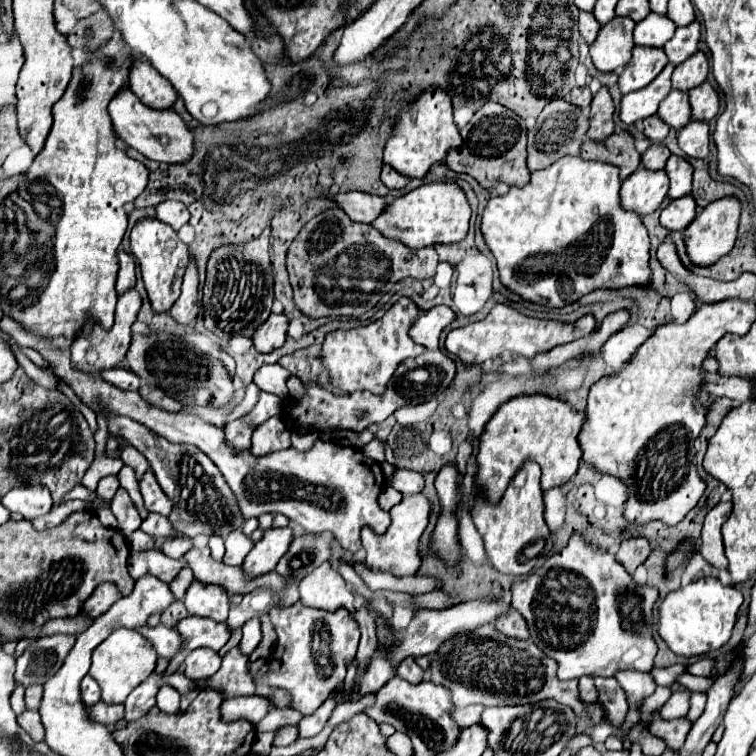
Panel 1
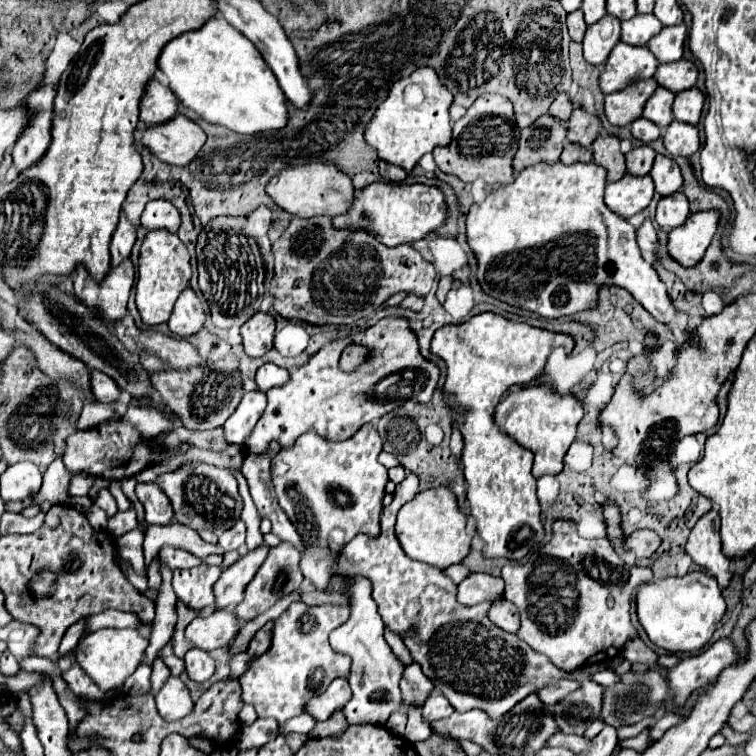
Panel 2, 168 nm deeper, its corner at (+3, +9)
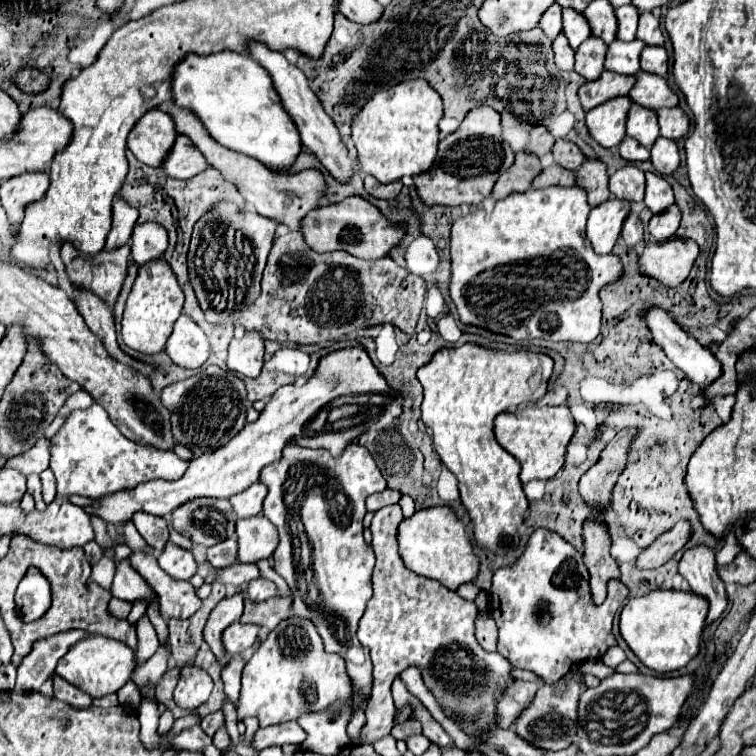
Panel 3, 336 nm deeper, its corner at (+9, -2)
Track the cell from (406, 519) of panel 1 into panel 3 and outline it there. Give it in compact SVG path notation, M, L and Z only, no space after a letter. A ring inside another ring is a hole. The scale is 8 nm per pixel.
M426 507L416 511L412 517L402 519L396 539L400 545L400 557L410 571L436 579L452 591L456 591L462 583L470 583L478 573L478 557L474 555L462 521L450 507Z

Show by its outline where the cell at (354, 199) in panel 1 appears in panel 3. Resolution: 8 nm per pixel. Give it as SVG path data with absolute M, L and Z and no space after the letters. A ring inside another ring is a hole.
M170 105L168 113L174 117L176 121L176 131L184 133L190 137L190 141L202 151L202 155L206 157L208 163L212 163L228 181L236 183L236 187L240 189L242 197L248 201L248 205L252 205L260 215L274 219L276 223L284 223L288 225L292 231L300 231L300 223L304 219L304 215L316 207L320 207L320 199L326 195L326 179L324 173L318 169L306 169L300 173L286 173L286 171L272 171L270 167L264 167L264 163L244 155L244 153L236 153L230 151L226 147L222 147L220 143L216 143L208 131L202 127L202 123L186 109L180 109L176 105Z

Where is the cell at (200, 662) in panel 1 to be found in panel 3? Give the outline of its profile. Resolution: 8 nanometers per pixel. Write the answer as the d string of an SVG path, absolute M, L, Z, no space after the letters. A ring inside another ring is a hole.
M188 665L180 671L180 679L174 689L174 701L180 707L196 709L208 699L208 695L212 693L212 687L214 683L204 669L196 665Z

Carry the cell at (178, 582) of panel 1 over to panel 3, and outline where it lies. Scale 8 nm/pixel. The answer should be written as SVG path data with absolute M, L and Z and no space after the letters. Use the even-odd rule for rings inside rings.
M112 597L108 609L110 609L110 613L112 613L114 617L118 617L118 619L126 619L128 613L130 613L130 609L132 609L132 603L124 603L124 599L116 599L116 597Z

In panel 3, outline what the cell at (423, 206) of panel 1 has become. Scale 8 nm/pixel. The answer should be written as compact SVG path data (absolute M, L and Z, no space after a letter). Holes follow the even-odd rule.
M352 195L340 203L310 211L302 221L302 233L306 237L306 243L318 253L344 249L362 259L380 259L406 237L406 225L390 223L390 219L382 215L382 211L368 199Z

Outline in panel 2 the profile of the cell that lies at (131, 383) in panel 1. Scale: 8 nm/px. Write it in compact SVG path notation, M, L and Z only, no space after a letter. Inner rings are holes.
M90 370L90 390L96 402L106 402L106 404L114 402L120 396L120 388L116 388L114 380L110 380L110 376L98 370Z

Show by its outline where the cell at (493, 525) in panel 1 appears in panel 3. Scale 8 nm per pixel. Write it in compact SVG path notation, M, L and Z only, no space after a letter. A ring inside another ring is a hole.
M464 343L462 347L450 347L450 349L444 347L444 349L436 351L436 353L432 355L432 359L418 369L418 379L420 379L422 387L424 387L422 421L426 423L426 427L432 429L434 447L436 447L436 453L440 455L442 463L456 475L456 479L458 479L458 483L460 483L462 505L464 505L466 511L470 513L470 523L472 523L472 527L474 527L476 545L478 545L482 551L486 551L486 553L506 555L506 553L514 551L514 549L518 547L518 543L520 543L518 527L524 523L524 515L526 515L526 511L528 511L528 499L526 499L526 495L524 495L522 481L520 481L520 463L518 463L512 455L508 455L506 449L502 449L502 447L496 443L496 437L494 437L494 431L492 431L494 419L496 419L498 413L508 411L508 409L514 409L514 407L518 407L520 403L524 403L526 399L534 399L534 403L536 403L538 399L542 399L544 393L546 393L546 389L548 389L548 379L552 377L552 371L554 371L554 361L552 361L548 355L544 355L544 353L534 353L534 351L524 351L524 349L522 349L522 351L512 351L512 353L508 353L508 351L502 351L502 349L486 349L486 347L482 347L482 345L476 345L476 343Z

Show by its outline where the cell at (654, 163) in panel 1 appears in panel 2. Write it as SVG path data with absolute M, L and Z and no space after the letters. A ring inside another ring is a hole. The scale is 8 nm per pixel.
M638 146L626 154L626 172L632 176L646 176L652 168L656 152L650 146Z

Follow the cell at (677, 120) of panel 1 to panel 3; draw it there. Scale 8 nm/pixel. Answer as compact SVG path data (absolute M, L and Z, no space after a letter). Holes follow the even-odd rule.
M632 105L626 121L626 135L634 137L640 145L652 147L660 137L660 129L656 127L656 111L648 111L646 107Z

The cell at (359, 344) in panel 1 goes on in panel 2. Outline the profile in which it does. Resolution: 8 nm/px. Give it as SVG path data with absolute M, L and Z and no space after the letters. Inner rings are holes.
M352 344L350 348L346 348L346 352L342 354L342 370L344 372L352 372L354 368L358 368L358 364L362 364L362 360L366 358L366 348L356 348L356 344Z

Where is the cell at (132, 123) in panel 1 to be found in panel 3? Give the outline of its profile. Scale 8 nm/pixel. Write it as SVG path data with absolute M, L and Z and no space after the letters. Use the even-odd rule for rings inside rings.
M186 135L176 137L172 151L166 155L164 163L160 165L160 169L174 179L190 179L200 171L204 171L204 167L206 167L204 155L196 151L196 145L190 143Z

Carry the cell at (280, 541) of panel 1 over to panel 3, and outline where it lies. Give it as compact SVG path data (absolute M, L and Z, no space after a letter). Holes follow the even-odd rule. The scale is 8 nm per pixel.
M236 591L234 595L230 597L224 597L220 603L216 603L216 607L212 609L210 617L208 617L208 623L204 627L204 639L206 643L210 645L210 649L214 651L214 655L220 659L220 663L224 665L228 661L226 653L224 653L224 647L222 647L222 631L240 619L244 611L244 597L242 597L242 591Z

